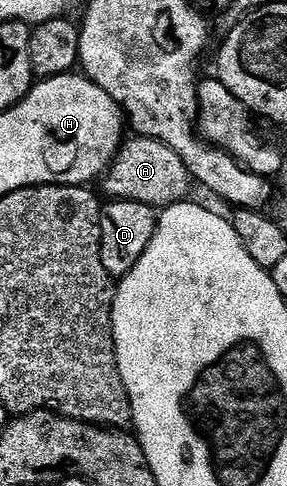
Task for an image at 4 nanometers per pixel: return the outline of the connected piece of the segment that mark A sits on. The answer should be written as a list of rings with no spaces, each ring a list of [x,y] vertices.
[[[131,137],[119,148],[119,156],[107,168],[101,186],[108,200],[137,201],[141,205],[162,209],[184,202],[190,196],[187,194],[193,188],[193,180],[185,161],[181,161],[181,157],[173,153],[169,145],[152,139]]]

